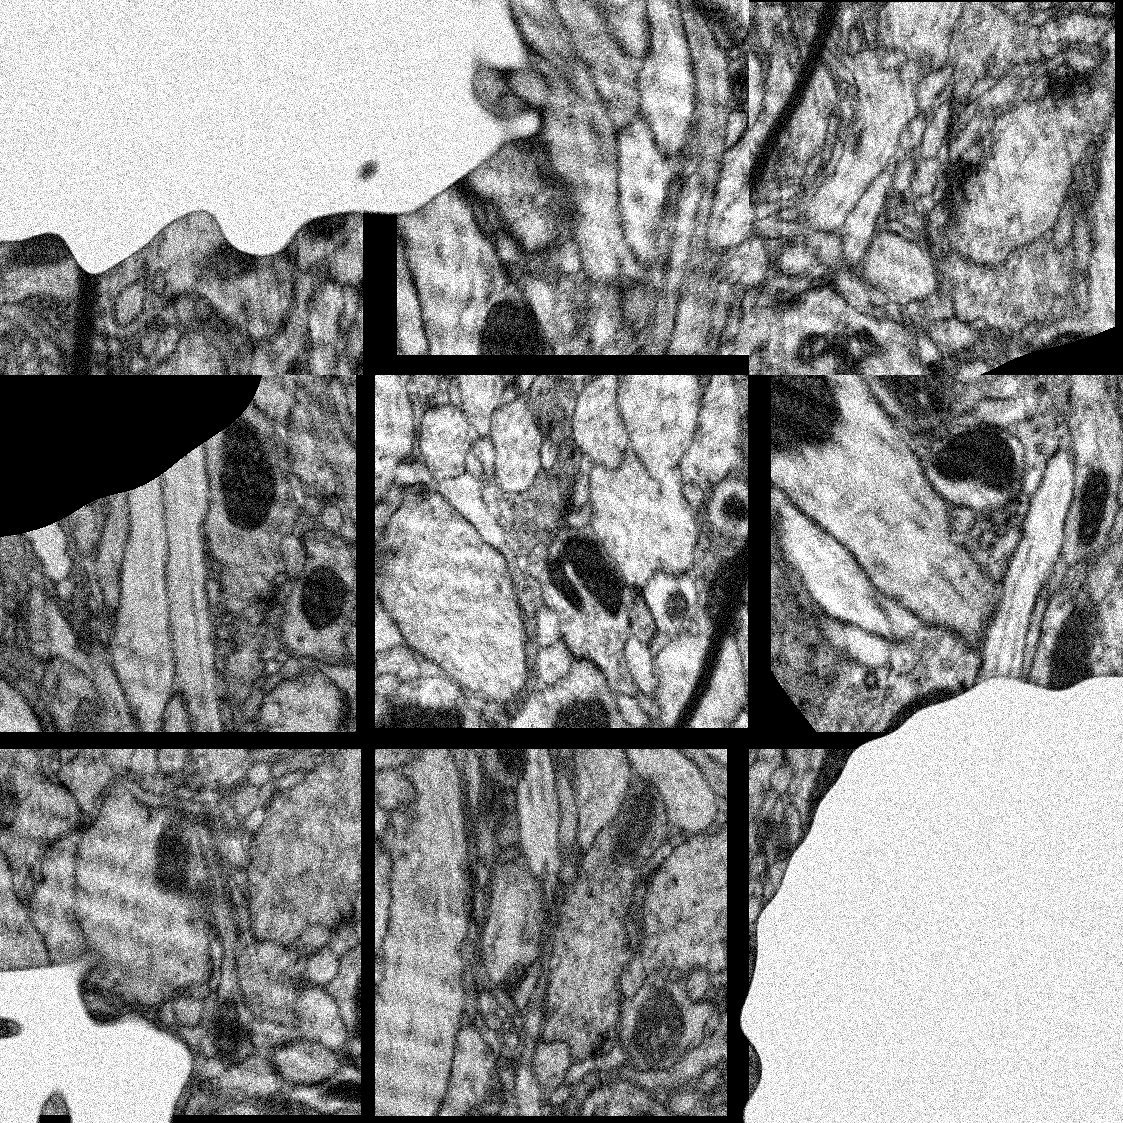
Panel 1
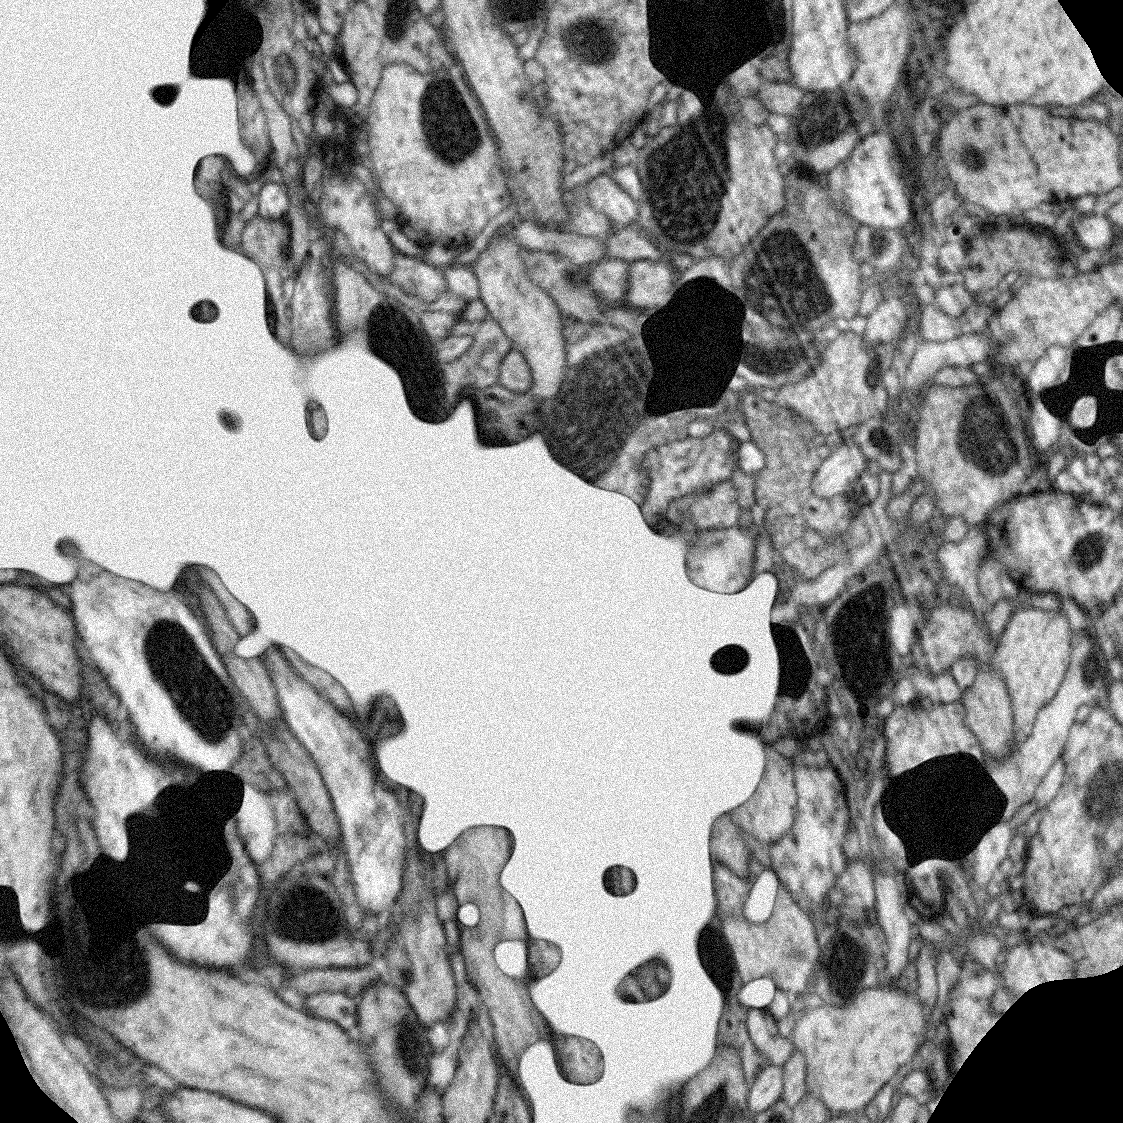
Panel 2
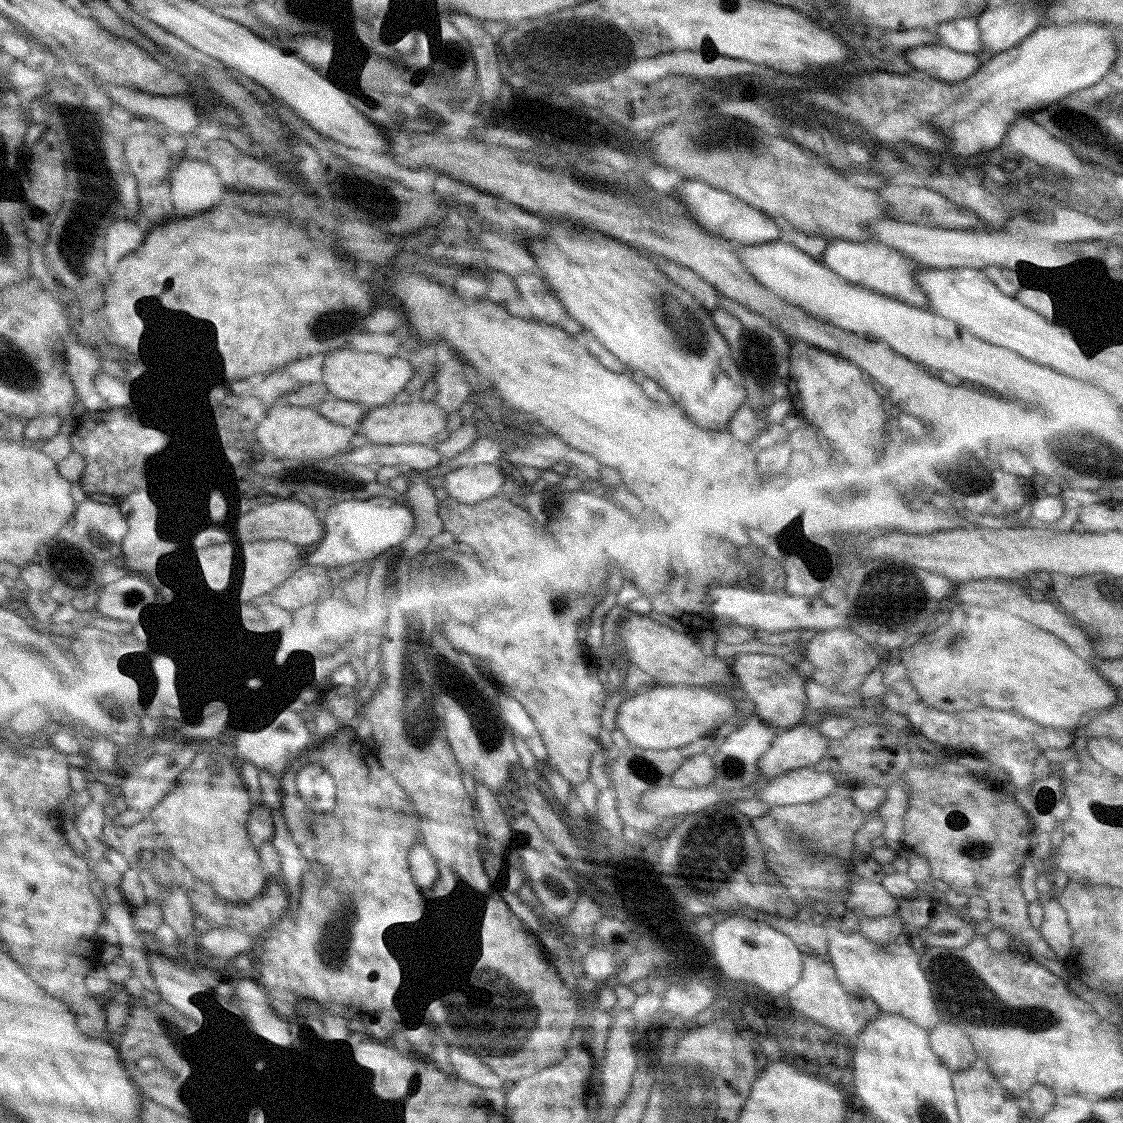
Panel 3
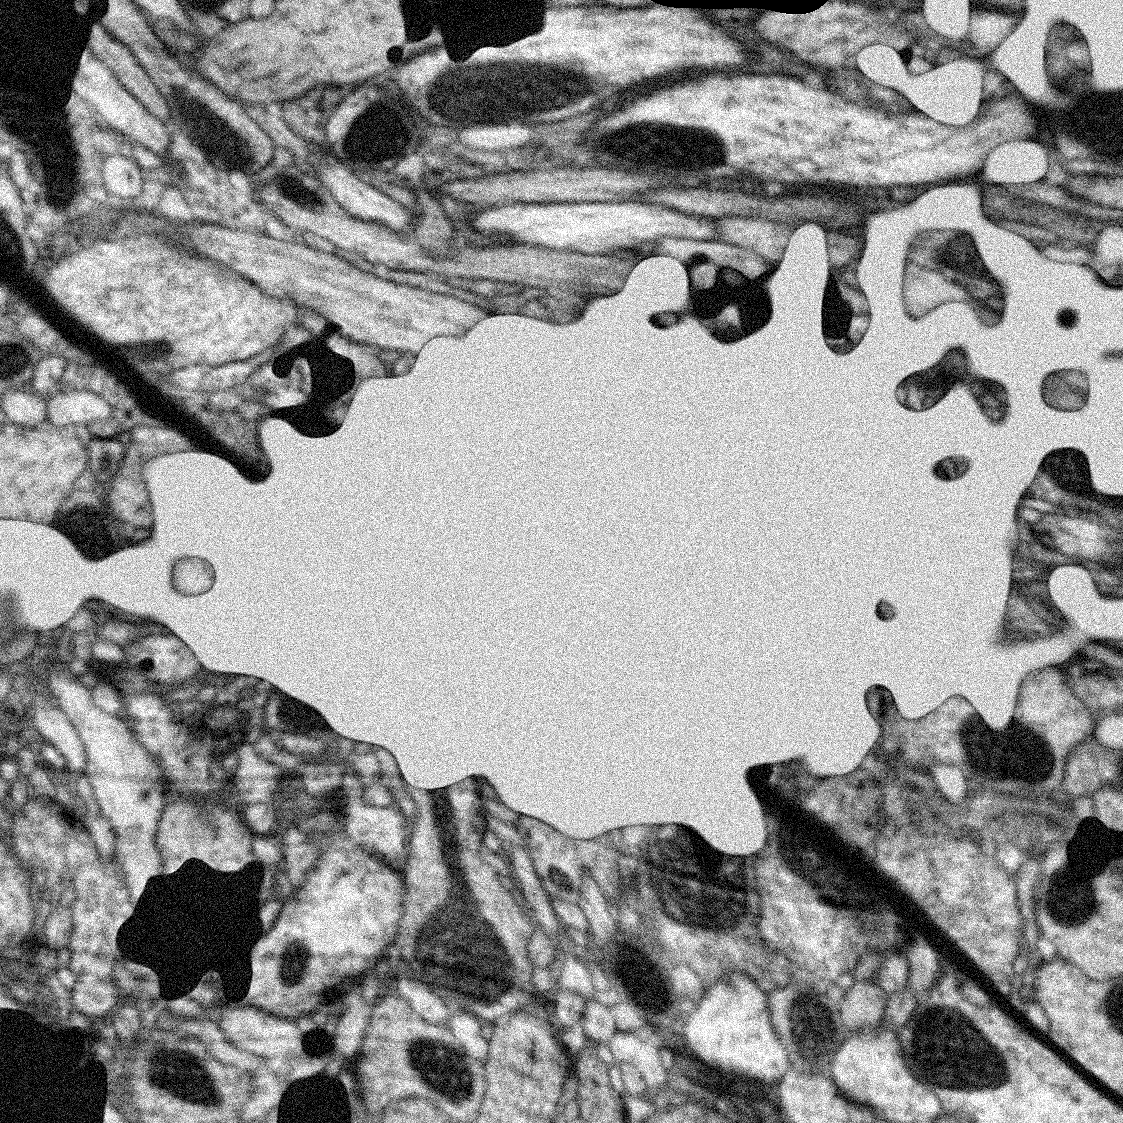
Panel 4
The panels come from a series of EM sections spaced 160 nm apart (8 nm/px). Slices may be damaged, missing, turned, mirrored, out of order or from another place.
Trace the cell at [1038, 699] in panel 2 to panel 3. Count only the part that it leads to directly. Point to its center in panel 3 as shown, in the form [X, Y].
[205, 819]

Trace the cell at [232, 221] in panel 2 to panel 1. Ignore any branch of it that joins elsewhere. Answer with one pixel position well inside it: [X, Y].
[294, 551]

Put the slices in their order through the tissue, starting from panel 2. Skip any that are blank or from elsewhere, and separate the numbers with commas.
2, 4, 1, 3

